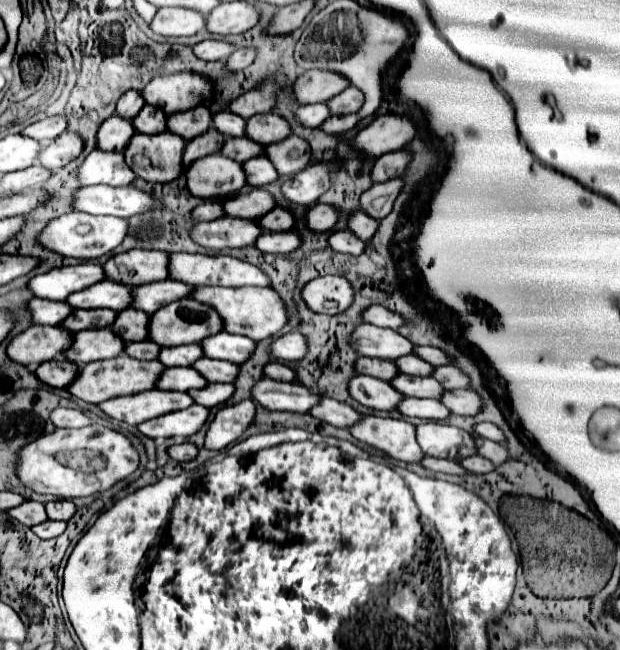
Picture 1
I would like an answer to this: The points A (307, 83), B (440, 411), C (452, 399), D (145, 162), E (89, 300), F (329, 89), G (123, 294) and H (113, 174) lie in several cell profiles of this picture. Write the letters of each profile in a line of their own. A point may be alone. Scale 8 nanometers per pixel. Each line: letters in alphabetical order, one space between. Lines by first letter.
A F
B
C
D
E G
H

